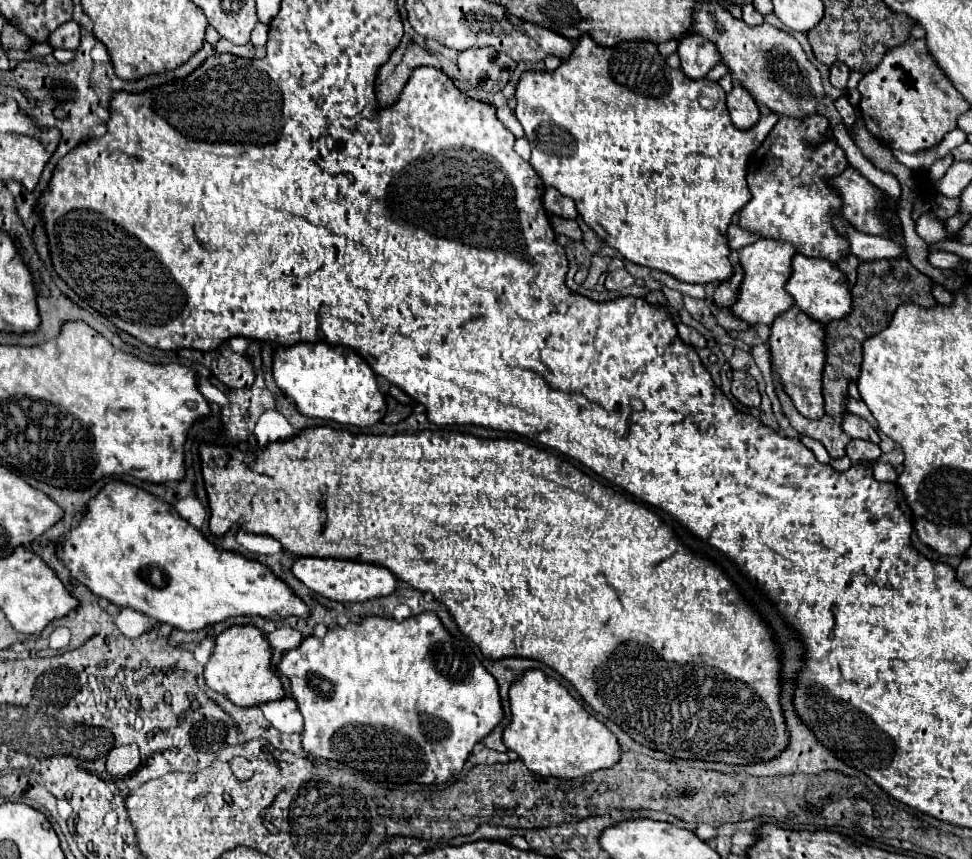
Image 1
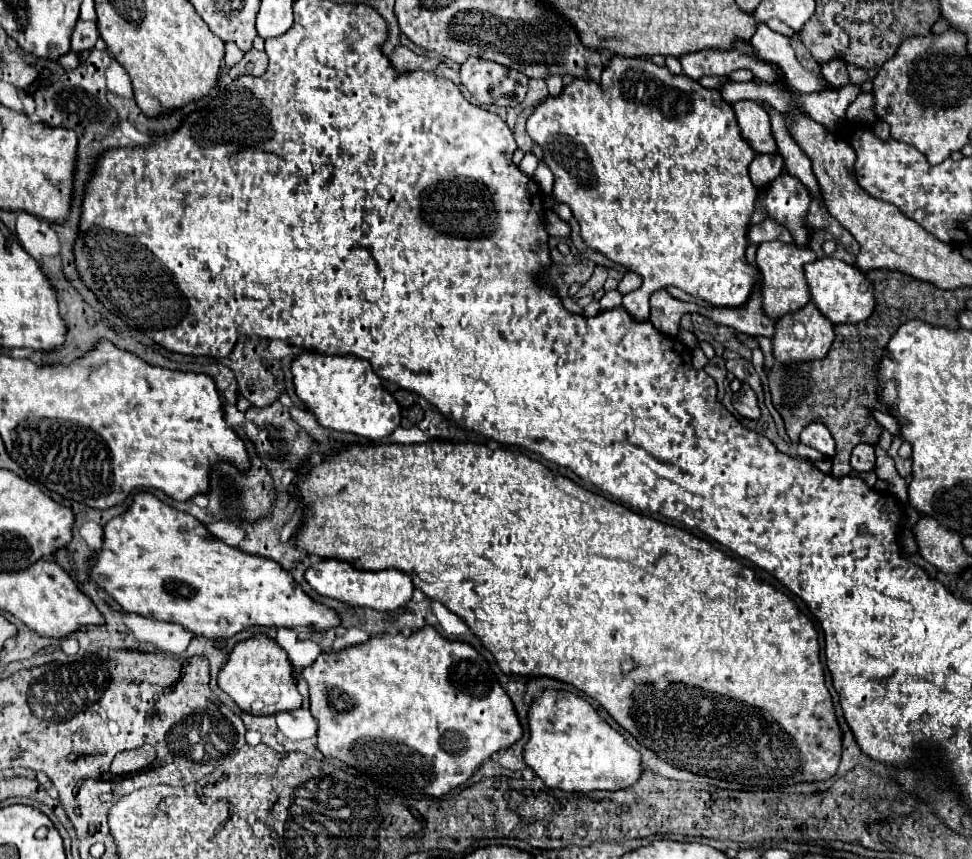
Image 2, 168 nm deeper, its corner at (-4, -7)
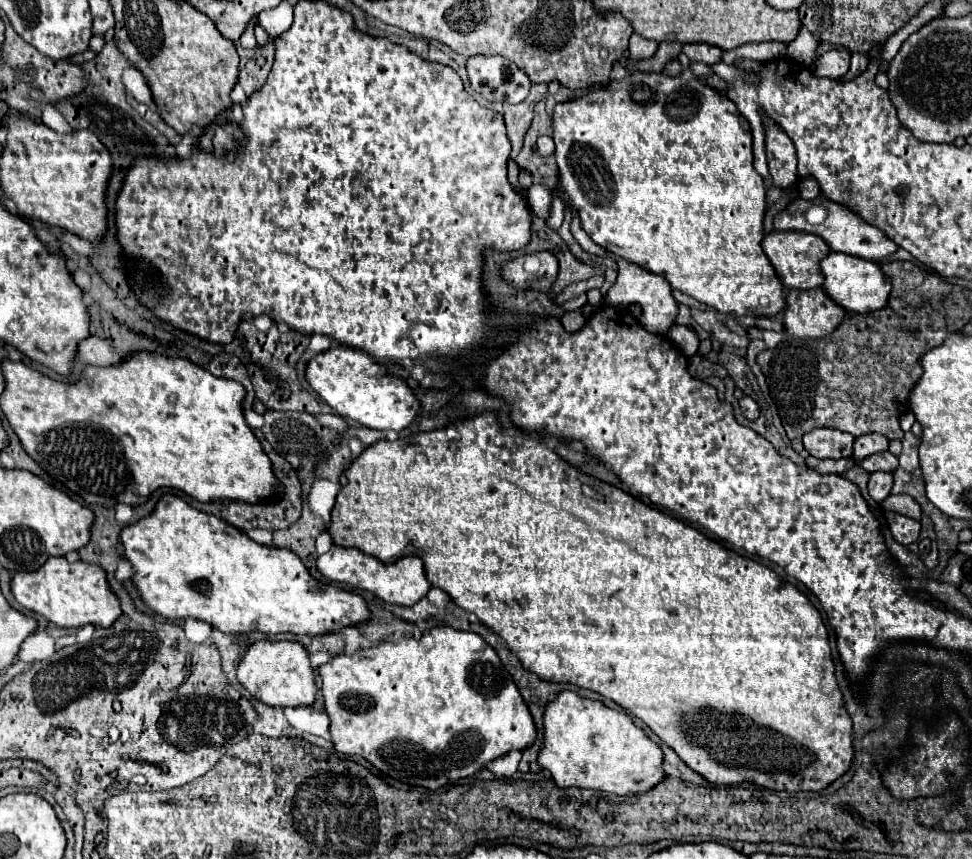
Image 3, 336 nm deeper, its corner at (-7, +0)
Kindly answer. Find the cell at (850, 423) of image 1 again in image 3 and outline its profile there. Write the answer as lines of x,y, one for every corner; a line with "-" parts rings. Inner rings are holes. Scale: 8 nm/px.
889,450
873,454
871,458
865,458
863,462
859,462
867,472
889,472
895,474
895,470
899,468
899,460
897,456
893,456

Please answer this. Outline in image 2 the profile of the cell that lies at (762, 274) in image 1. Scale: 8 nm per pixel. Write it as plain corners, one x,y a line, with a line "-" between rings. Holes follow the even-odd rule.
780,241
762,243
756,253
756,263
762,273
762,305
768,317
780,319
782,315
790,311
802,309
810,297
808,297
808,283
804,277
804,265
816,261
816,253
810,247
798,247
798,245
786,245

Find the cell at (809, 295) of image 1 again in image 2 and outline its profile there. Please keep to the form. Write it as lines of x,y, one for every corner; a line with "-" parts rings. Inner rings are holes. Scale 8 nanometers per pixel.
824,257
814,263
808,263
804,269
812,301
816,303
820,313
828,317
832,323
860,323
872,315
874,311
872,283
858,267
848,265
834,257

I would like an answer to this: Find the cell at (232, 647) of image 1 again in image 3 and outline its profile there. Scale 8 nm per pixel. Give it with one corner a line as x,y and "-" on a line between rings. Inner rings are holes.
257,640
251,644
237,664
237,680
243,688
273,708
307,706
315,702
315,674
309,664
309,654
299,642
291,640

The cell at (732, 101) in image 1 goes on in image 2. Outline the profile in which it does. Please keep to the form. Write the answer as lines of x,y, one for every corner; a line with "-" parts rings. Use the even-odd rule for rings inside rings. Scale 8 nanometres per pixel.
744,99
732,105
738,125
742,129
742,137
752,145
752,149
756,153
776,153
776,141
772,135
772,127
770,127
770,119
768,113
764,111
764,107
756,101

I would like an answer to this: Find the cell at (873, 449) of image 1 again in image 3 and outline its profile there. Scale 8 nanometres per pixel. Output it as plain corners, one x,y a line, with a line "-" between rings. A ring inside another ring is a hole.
881,434
859,436
859,438
855,438
855,444
853,444
853,458
855,458
855,462
861,462
871,454
887,450
887,444
889,444
889,440

